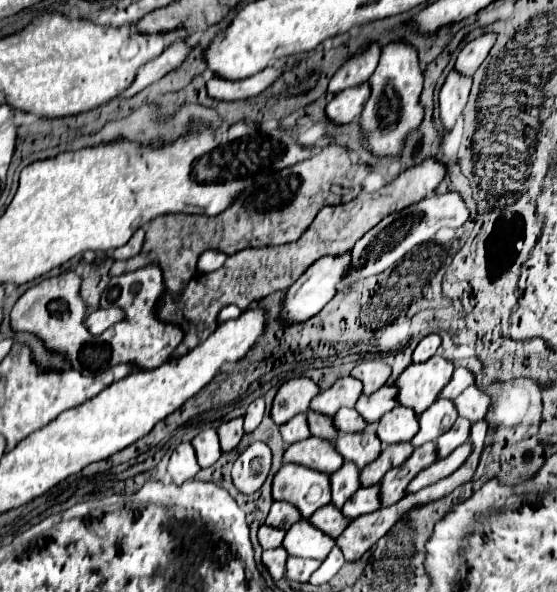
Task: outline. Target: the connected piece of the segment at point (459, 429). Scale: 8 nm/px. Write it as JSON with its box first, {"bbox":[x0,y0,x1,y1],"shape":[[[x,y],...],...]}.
{"bbox":[438,417,470,459],"shape":[[[458,417],[456,423],[452,425],[450,431],[446,431],[444,435],[438,437],[438,459],[444,459],[446,455],[450,455],[458,445],[462,445],[468,439],[470,433],[470,421],[464,417]]]}

